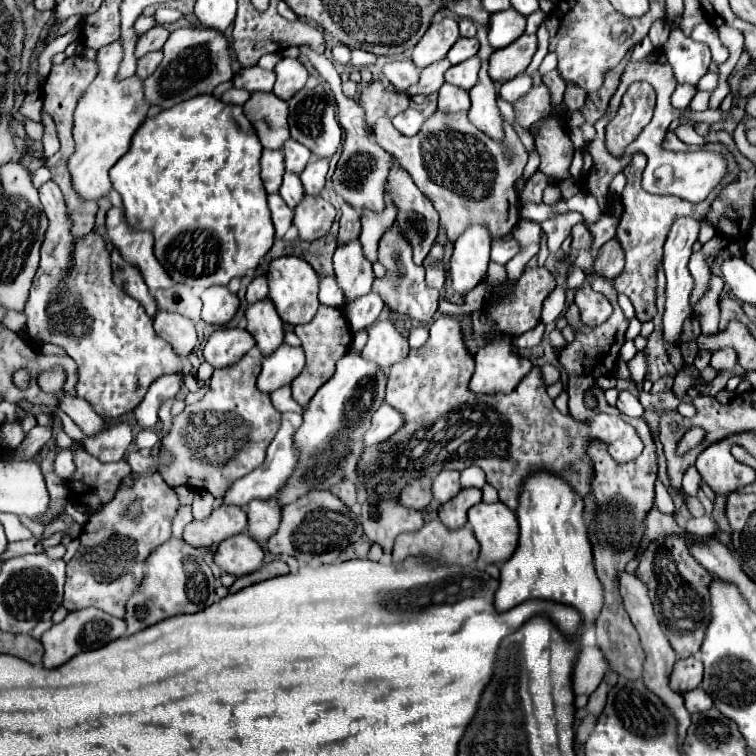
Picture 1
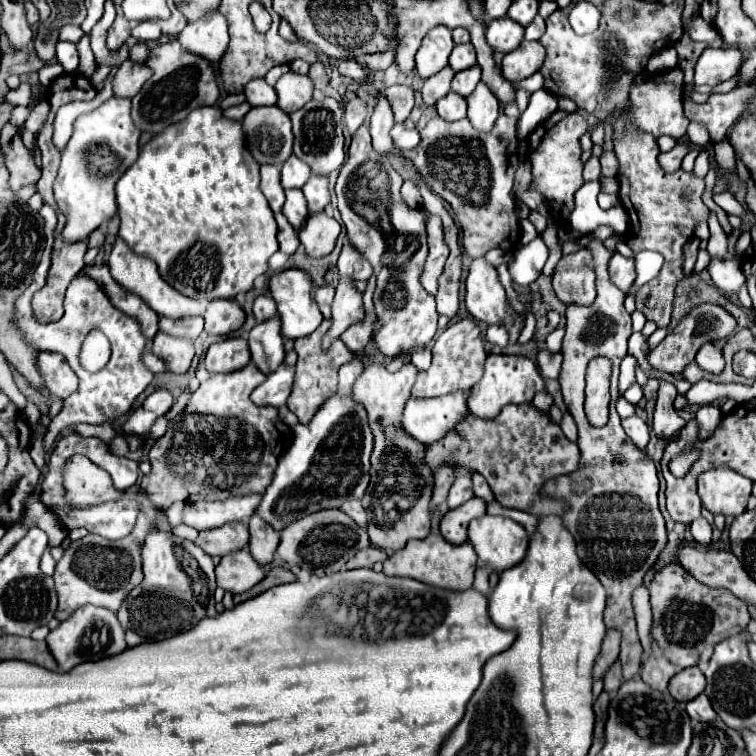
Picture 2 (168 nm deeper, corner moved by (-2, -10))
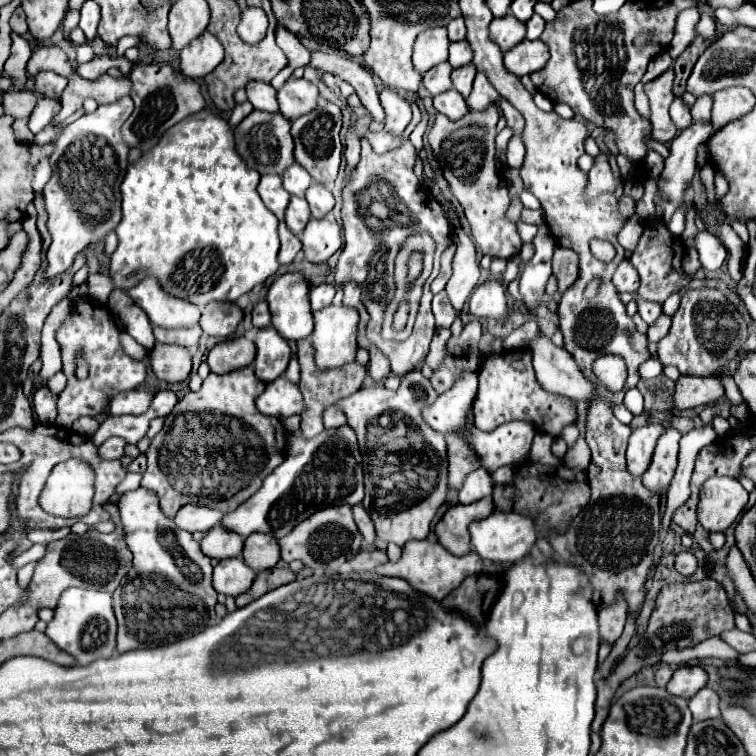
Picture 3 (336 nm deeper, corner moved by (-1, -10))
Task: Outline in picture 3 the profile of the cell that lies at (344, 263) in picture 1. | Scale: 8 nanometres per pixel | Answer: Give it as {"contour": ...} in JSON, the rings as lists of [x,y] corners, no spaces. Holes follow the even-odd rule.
{"contour":[[[330,304],[324,310],[314,312],[314,332],[310,340],[320,370],[336,368],[354,360],[358,348],[358,320],[358,312],[344,304]]]}

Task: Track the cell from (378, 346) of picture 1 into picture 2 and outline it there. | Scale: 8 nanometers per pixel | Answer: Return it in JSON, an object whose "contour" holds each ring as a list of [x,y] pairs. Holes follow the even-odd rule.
{"contour":[[[371,362],[353,386],[353,400],[367,410],[367,424],[373,432],[375,446],[371,454],[371,482],[363,496],[371,544],[381,550],[401,550],[411,538],[425,538],[431,532],[431,494],[433,472],[425,462],[425,444],[401,430],[401,414],[411,398],[417,368],[405,364],[399,372],[387,372],[383,364]]]}

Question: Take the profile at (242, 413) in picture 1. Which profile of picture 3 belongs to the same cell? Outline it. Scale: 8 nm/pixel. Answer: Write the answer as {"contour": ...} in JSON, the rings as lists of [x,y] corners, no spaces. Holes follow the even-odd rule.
{"contour":[[[254,366],[234,370],[230,374],[208,374],[198,392],[188,392],[174,410],[166,416],[164,428],[154,436],[150,444],[148,470],[140,482],[142,488],[156,492],[162,512],[172,518],[184,504],[202,504],[218,508],[222,512],[236,510],[246,498],[250,498],[262,480],[284,460],[286,456],[286,430],[278,418],[264,416],[256,410],[254,400],[264,390],[264,382],[256,378]]]}

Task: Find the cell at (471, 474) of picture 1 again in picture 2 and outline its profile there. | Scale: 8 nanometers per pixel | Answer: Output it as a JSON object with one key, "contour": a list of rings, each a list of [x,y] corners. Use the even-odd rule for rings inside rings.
{"contour":[[[473,474],[473,492],[475,492],[475,496],[485,498],[485,502],[493,500],[493,492],[491,492],[489,484],[485,482],[485,478],[481,478],[481,474]]]}

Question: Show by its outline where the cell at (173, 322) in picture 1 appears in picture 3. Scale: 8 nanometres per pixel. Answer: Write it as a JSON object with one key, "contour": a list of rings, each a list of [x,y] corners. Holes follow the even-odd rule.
{"contour":[[[156,344],[150,352],[150,364],[154,374],[164,382],[182,382],[188,378],[192,358],[184,346]]]}

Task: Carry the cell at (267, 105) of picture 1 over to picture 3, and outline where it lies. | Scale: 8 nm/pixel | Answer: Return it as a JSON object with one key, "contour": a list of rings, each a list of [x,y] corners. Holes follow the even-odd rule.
{"contour":[[[252,110],[236,128],[236,150],[246,160],[246,164],[260,174],[282,174],[294,160],[292,150],[294,142],[290,136],[290,120],[286,120],[280,112],[268,114],[264,110]]]}

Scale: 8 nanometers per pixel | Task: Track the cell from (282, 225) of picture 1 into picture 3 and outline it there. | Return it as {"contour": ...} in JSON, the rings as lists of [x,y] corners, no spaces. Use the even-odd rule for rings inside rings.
{"contour":[[[282,220],[278,226],[278,234],[280,234],[280,252],[278,252],[278,262],[280,264],[290,264],[294,260],[294,256],[300,252],[302,242],[288,230],[286,222]]]}

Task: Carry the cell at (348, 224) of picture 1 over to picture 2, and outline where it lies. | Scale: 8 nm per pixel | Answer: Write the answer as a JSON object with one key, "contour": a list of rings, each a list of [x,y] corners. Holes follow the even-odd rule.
{"contour":[[[351,244],[343,246],[339,260],[337,260],[337,268],[339,268],[341,276],[349,276],[353,280],[369,280],[371,274],[373,274],[371,264],[367,260],[363,260],[361,254],[357,254],[351,248]]]}

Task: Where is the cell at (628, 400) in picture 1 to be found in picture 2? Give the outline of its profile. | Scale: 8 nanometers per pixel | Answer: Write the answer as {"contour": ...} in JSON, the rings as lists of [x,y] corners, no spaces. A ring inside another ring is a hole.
{"contour":[[[639,416],[625,418],[623,420],[623,428],[625,428],[627,436],[633,440],[633,444],[639,450],[645,450],[647,448],[647,442],[649,442],[649,426],[647,426],[645,420],[641,420]]]}

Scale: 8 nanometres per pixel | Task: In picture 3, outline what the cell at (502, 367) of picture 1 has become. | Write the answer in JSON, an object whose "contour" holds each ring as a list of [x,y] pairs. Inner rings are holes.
{"contour":[[[524,348],[504,350],[502,354],[488,356],[486,362],[482,364],[478,380],[480,386],[478,386],[478,396],[472,404],[472,414],[474,414],[474,424],[484,432],[492,432],[500,424],[512,420],[528,420],[540,432],[558,438],[560,430],[576,420],[576,402],[558,394],[550,394],[538,384],[532,370],[530,352]]]}

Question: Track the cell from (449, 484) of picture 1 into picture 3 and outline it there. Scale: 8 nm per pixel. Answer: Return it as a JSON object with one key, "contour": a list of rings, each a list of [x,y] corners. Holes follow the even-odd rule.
{"contour":[[[474,470],[472,474],[468,474],[462,488],[458,490],[458,502],[472,504],[484,496],[490,496],[492,486],[494,486],[494,482],[486,470]]]}

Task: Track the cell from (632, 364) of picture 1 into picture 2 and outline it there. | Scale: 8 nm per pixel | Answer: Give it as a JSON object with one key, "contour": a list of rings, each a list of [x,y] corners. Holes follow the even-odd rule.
{"contour":[[[699,304],[679,320],[679,324],[673,328],[673,332],[669,332],[665,336],[665,340],[655,350],[651,350],[647,354],[647,358],[659,370],[665,370],[669,374],[681,374],[683,368],[689,362],[693,362],[695,354],[699,352],[699,348],[705,342],[715,342],[717,338],[727,340],[729,336],[735,334],[735,330],[737,330],[737,320],[723,306],[719,306],[719,304]]]}

